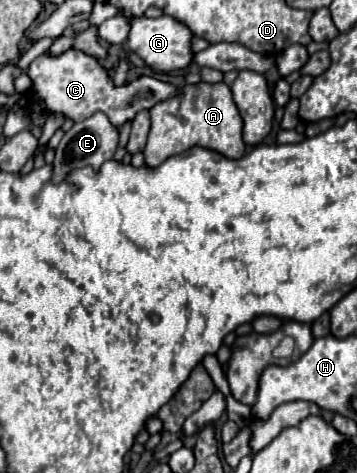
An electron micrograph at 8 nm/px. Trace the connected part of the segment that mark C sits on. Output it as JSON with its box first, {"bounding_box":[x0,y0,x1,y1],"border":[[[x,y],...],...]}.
{"bounding_box":[29,49,177,127],"border":[[[69,49],[61,57],[37,57],[29,67],[29,77],[33,81],[33,91],[45,101],[49,113],[63,113],[73,121],[83,121],[93,113],[101,111],[117,127],[123,127],[125,121],[131,121],[137,111],[151,109],[155,103],[169,99],[177,93],[175,85],[163,83],[147,75],[141,75],[137,79],[131,79],[131,83],[115,87],[107,71],[97,63],[97,59],[77,49]]]}

